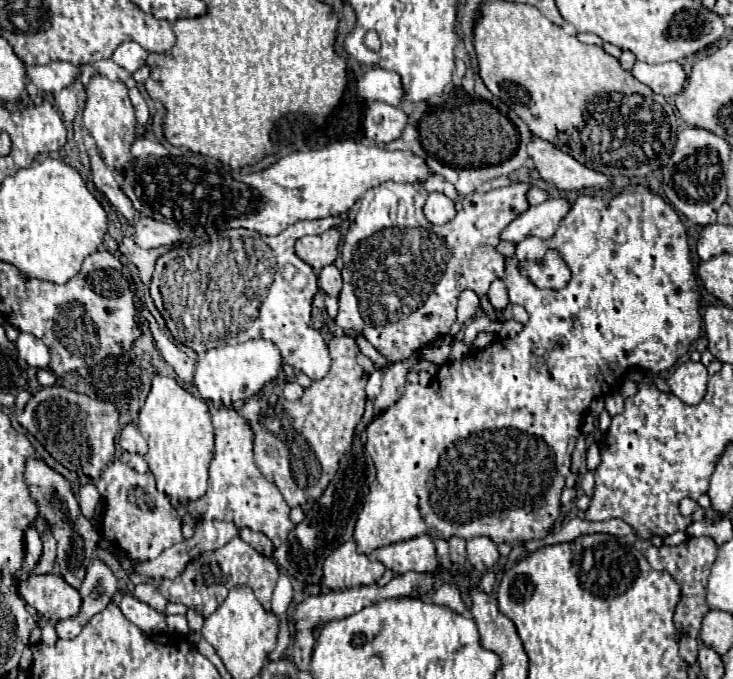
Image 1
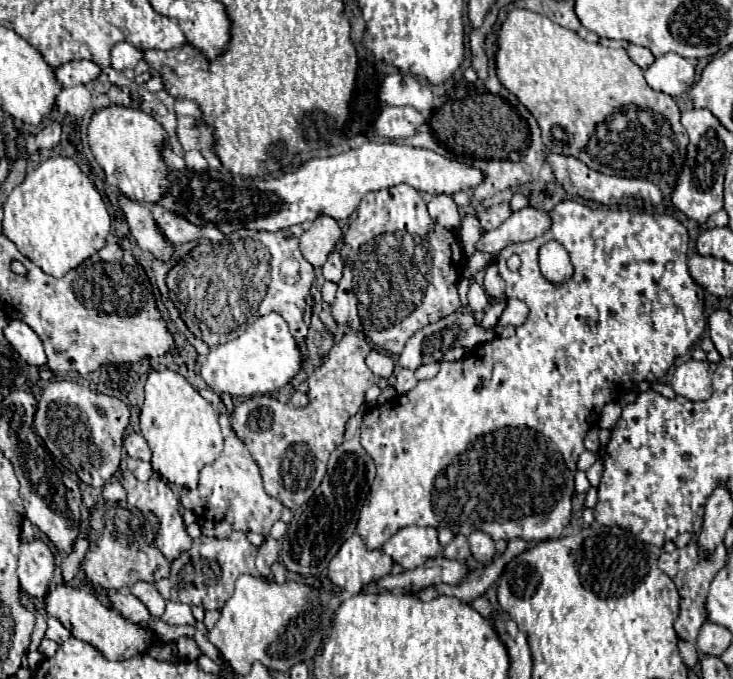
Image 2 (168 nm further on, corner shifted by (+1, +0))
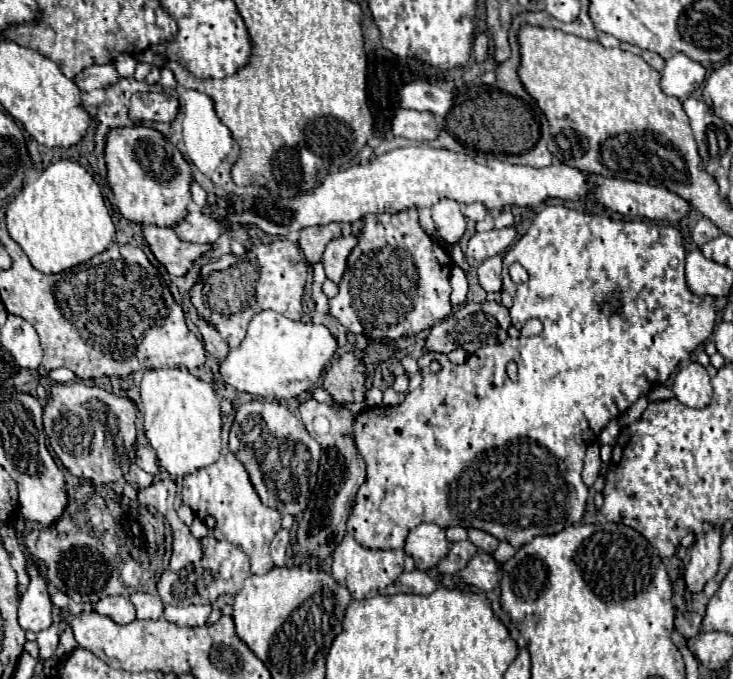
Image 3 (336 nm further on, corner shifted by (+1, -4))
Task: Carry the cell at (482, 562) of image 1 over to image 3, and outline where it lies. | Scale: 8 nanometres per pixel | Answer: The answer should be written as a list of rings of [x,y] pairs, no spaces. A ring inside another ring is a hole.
[[[475,528],[469,530],[469,540],[471,540],[479,550],[483,550],[483,552],[487,552],[487,554],[493,554],[493,552],[497,550],[497,546],[499,546],[499,540],[495,540],[491,534],[487,534],[487,532],[483,532],[483,530],[475,530]]]

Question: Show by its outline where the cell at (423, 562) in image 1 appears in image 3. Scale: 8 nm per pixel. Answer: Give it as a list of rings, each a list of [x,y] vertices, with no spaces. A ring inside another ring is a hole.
[[[419,524],[405,540],[405,554],[411,556],[419,570],[431,570],[449,552],[445,530],[437,524]]]

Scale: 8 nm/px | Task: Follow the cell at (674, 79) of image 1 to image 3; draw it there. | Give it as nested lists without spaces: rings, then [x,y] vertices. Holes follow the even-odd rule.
[[[681,52],[671,56],[661,70],[661,90],[679,100],[689,98],[703,84],[703,80],[705,68]]]

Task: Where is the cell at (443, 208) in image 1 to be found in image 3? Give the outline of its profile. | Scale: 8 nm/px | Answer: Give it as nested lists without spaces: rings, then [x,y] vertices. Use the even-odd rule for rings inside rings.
[[[439,200],[433,206],[433,220],[437,228],[437,236],[447,244],[457,244],[463,238],[467,218],[461,212],[461,206],[455,200]]]

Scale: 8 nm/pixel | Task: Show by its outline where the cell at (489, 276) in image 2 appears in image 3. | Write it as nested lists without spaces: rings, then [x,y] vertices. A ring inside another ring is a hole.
[[[493,256],[487,258],[479,268],[477,268],[477,276],[479,276],[479,284],[483,286],[485,292],[501,292],[501,256]]]

